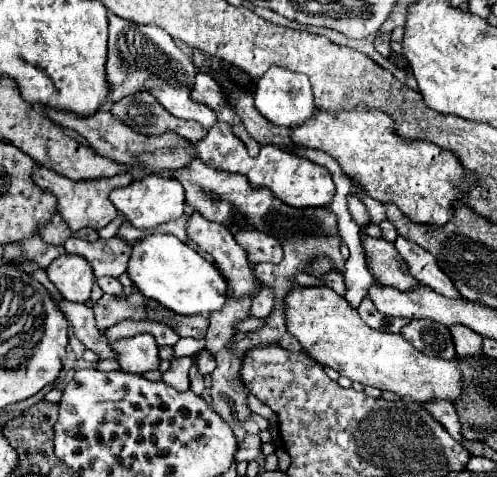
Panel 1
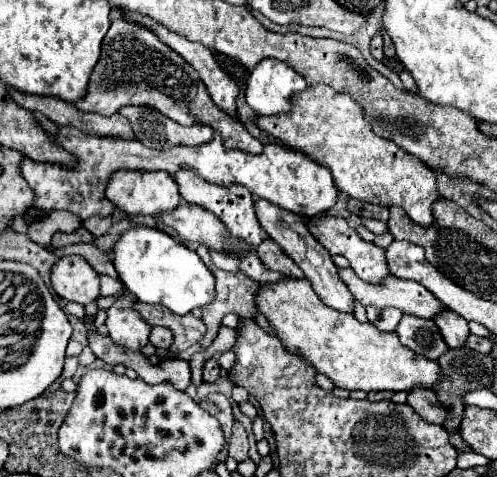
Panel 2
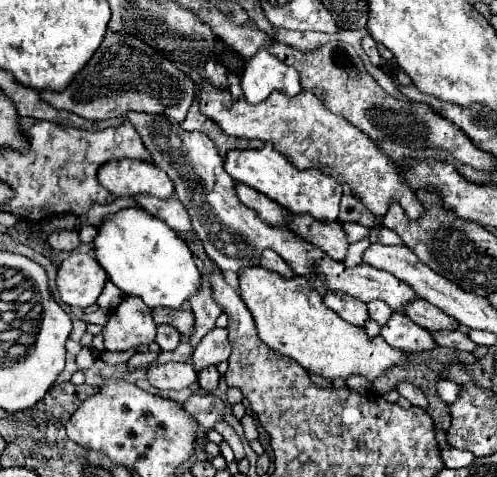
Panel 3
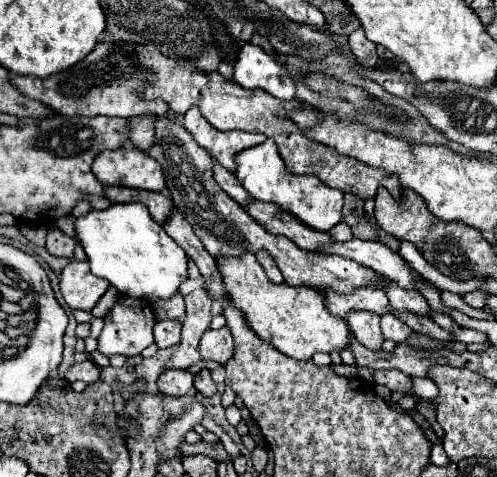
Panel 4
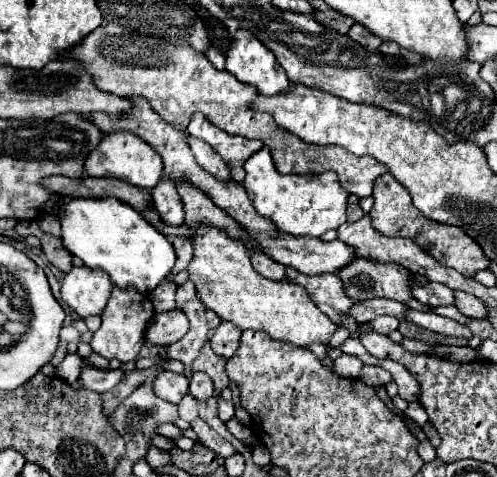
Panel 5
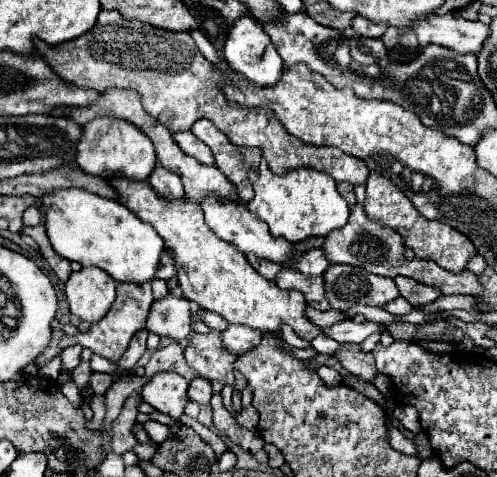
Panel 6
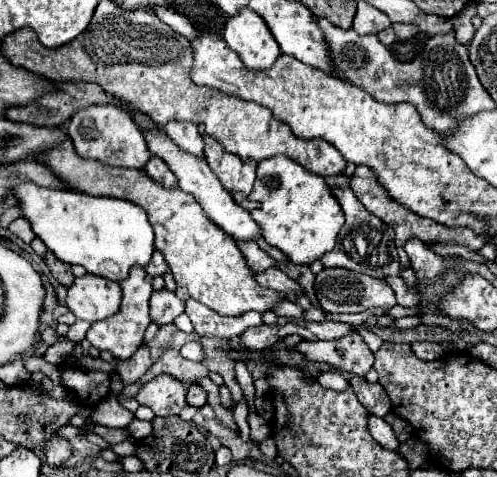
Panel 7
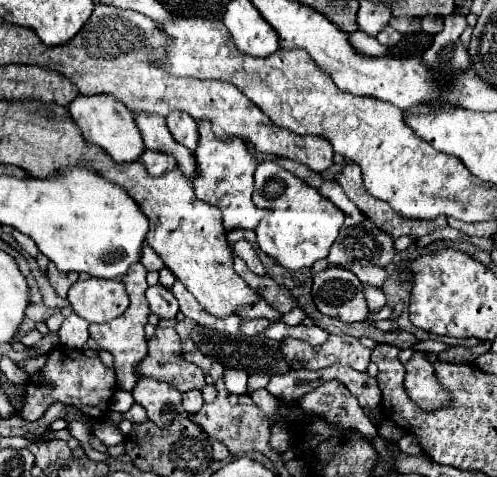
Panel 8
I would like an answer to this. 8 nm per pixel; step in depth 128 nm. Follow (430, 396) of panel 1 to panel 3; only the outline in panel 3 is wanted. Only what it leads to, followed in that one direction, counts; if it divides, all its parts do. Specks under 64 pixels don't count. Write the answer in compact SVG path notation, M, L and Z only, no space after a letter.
M252 266L240 272L240 296L254 316L262 342L328 382L334 382L336 378L346 380L354 374L374 382L386 374L386 370L410 360L408 352L392 348L382 336L370 338L364 328L342 320L336 312L326 308L320 294L304 276L286 280L262 266Z

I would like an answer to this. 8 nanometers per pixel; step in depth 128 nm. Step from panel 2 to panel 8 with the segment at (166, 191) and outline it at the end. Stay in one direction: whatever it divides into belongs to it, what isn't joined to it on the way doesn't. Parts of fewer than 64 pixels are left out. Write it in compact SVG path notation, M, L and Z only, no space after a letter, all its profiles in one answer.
M78 96L68 108L74 124L82 130L82 138L88 144L100 146L114 162L136 162L144 154L146 146L136 128L134 114L128 108L124 108L124 104L112 100L112 96Z

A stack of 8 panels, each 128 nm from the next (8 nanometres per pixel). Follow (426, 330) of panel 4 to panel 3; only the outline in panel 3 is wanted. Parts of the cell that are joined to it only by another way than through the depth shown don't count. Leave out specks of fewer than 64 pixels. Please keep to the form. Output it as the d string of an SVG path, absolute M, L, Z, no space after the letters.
M460 330L456 332L434 332L432 334L434 340L440 344L440 346L452 346L456 350L466 350L466 352L474 352L478 348L476 342L472 342L466 334L462 334Z

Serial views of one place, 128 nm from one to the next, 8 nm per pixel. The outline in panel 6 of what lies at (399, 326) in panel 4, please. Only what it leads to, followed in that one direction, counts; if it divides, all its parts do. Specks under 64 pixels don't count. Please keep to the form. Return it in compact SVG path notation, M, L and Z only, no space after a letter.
M344 320L344 322L324 330L326 336L330 336L338 342L354 342L354 344L364 342L374 332L386 332L386 326L382 322L370 322L370 320L364 320L362 324L356 324L352 320Z

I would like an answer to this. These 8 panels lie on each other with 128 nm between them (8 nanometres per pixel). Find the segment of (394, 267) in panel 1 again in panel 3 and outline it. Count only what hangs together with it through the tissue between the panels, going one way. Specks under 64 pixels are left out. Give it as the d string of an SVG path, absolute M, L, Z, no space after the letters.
M294 216L292 230L306 242L328 252L334 260L344 260L348 254L348 236L342 222L320 222L312 216Z

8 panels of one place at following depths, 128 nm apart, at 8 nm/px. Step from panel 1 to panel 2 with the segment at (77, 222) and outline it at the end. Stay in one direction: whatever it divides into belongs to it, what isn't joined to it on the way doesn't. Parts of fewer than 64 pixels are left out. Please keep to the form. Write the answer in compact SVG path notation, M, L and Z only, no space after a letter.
M60 126L60 134L56 142L64 146L68 152L78 156L78 166L68 170L64 166L52 166L44 162L24 160L22 176L36 192L34 206L46 212L52 210L66 210L78 216L82 222L90 216L112 216L114 206L104 196L108 180L118 170L164 170L168 174L176 174L182 168L196 170L196 174L212 184L222 186L246 186L254 196L264 198L284 210L290 210L298 216L318 216L330 210L338 200L338 190L332 180L328 168L320 166L312 158L300 152L286 150L280 144L264 144L262 154L248 154L244 150L228 150L222 146L220 132L214 132L212 140L200 144L198 148L192 146L172 146L170 150L152 150L146 148L140 140L124 140L124 138L100 138L84 134L76 128Z

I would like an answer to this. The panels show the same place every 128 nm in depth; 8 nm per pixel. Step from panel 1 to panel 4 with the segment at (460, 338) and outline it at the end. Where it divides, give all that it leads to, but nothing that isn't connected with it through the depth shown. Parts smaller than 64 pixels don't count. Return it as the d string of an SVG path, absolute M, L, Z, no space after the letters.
M388 282L386 296L388 296L390 306L394 310L410 312L410 314L416 314L416 316L428 316L430 318L432 308L428 306L426 298L420 292L414 292L414 290L408 292L408 290L402 290L396 282Z

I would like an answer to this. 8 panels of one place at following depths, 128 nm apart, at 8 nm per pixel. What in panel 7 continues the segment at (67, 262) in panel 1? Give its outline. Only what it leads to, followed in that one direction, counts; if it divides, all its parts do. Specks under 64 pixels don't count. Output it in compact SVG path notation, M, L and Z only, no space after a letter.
M84 274L80 278L74 278L74 284L68 288L66 306L70 312L74 312L76 318L98 322L116 314L120 308L120 300L122 290L118 282Z

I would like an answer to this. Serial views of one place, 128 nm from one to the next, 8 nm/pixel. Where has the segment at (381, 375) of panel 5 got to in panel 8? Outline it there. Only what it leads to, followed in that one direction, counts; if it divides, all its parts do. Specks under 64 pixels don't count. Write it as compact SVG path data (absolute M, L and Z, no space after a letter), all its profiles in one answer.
M332 334L322 346L310 346L304 340L294 338L282 342L282 354L294 370L320 370L330 364L344 364L358 372L366 372L370 364L370 352L372 350L362 346L358 338L344 334Z

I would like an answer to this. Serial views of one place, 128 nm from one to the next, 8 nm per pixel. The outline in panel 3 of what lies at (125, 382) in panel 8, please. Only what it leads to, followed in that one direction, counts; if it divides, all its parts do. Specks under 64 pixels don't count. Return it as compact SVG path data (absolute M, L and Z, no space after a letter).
M126 296L108 318L102 330L106 350L130 350L142 344L150 344L156 338L156 324L152 320L152 308L138 296Z

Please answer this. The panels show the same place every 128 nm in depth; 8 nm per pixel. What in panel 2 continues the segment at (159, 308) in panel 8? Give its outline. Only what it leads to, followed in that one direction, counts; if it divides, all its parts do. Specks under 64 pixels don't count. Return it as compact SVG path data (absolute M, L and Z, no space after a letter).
M152 326L150 328L150 344L156 348L170 348L172 346L172 332L164 326Z

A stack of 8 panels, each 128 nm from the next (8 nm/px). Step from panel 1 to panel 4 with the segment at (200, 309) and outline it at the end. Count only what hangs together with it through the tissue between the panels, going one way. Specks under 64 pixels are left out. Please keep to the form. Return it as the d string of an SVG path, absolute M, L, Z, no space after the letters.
M112 204L106 210L90 210L86 216L76 220L76 238L82 242L90 262L92 274L106 278L120 294L156 302L168 300L178 294L180 284L188 280L188 256L186 252L166 234L166 230L152 220L144 204Z

